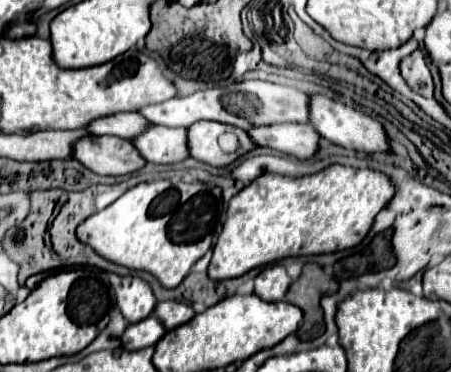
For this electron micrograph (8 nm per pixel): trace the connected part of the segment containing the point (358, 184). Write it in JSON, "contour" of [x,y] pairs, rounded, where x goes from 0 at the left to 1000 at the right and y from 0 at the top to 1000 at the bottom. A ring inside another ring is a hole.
{"contour":[[[732,444],[678,476],[585,465],[510,535],[501,599],[470,669],[461,745],[497,755],[634,691],[780,669],[812,637],[834,573],[856,556],[869,524],[869,487],[825,454]]]}

